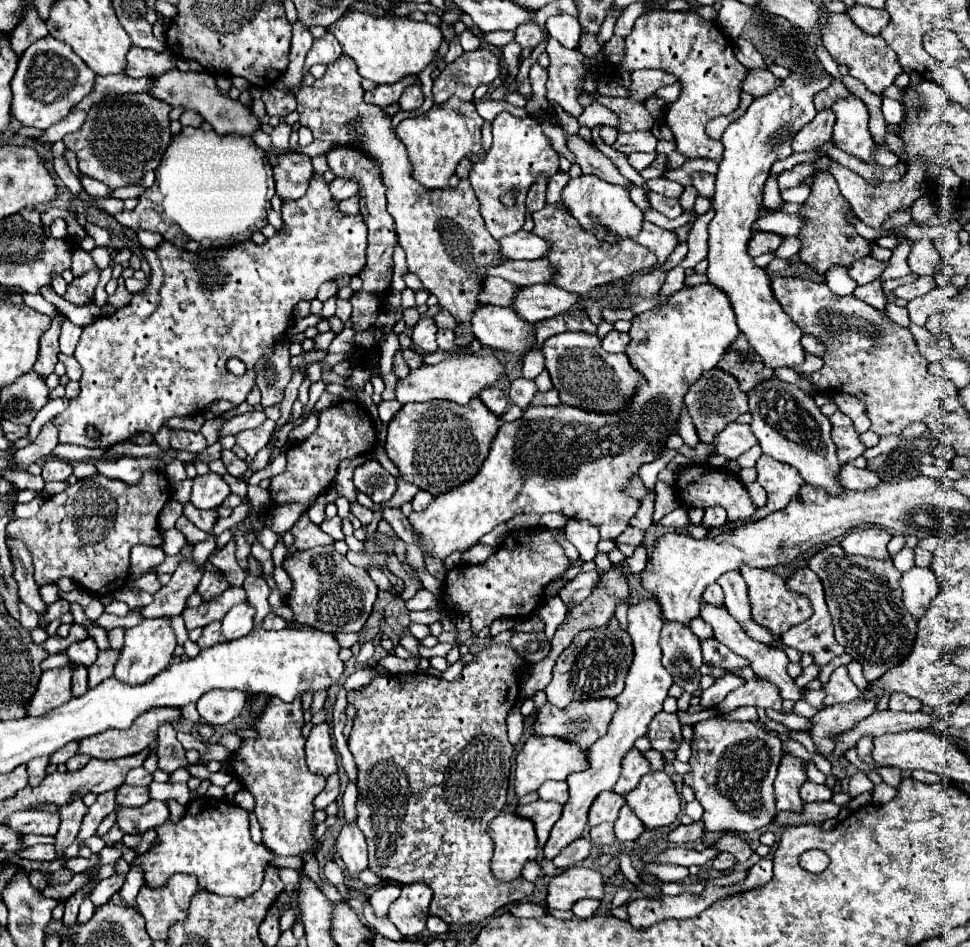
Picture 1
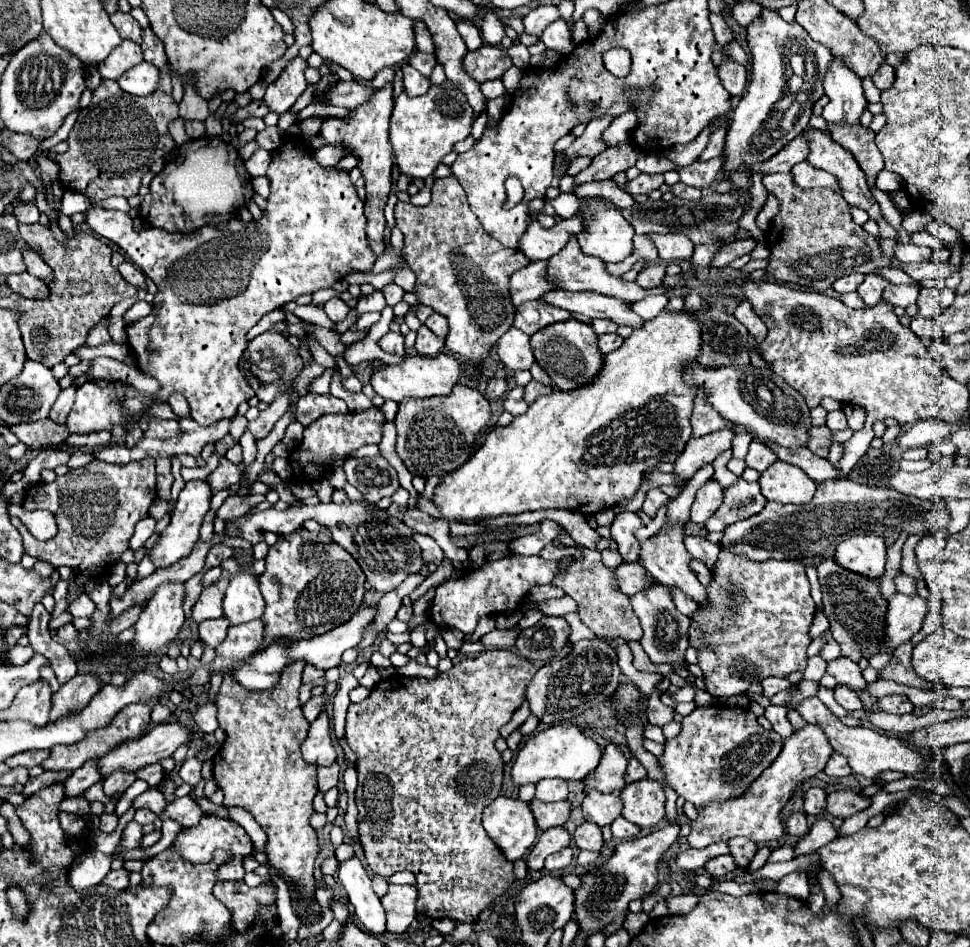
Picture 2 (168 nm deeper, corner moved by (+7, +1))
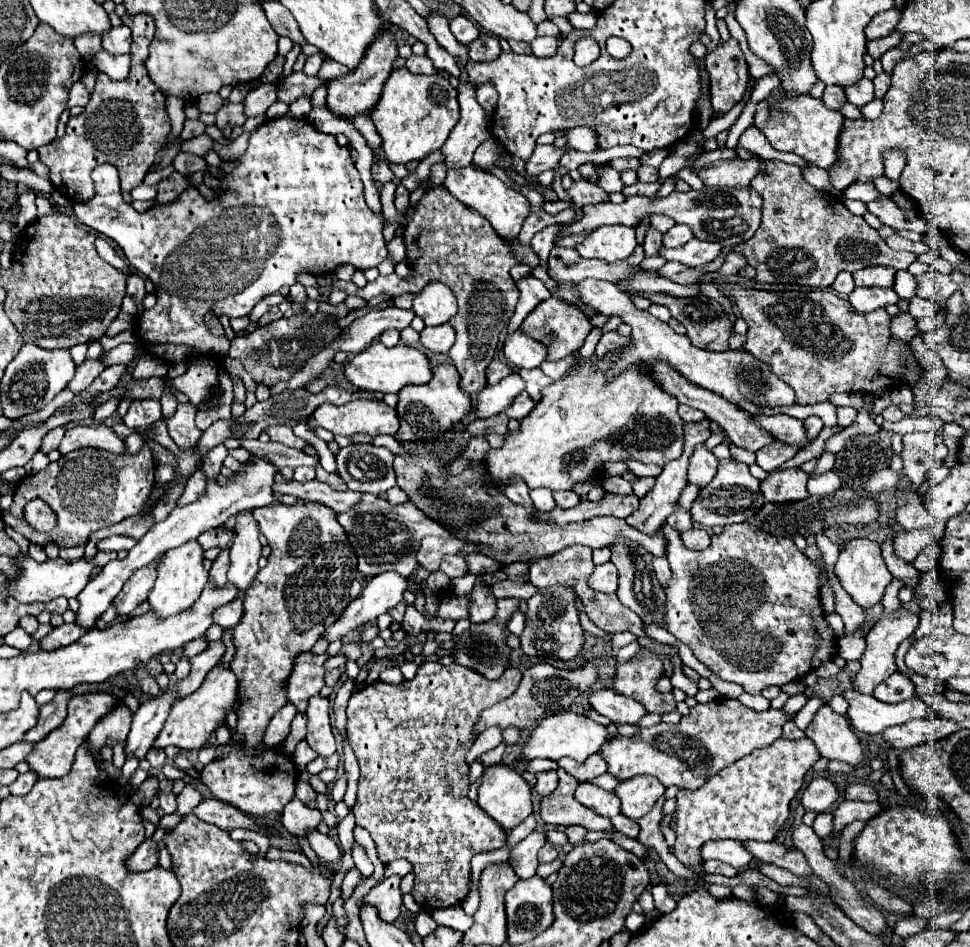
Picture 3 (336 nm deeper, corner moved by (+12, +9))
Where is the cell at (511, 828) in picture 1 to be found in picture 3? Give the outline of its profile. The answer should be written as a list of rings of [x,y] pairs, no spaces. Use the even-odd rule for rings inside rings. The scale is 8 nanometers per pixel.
[[[493,764],[483,770],[479,806],[509,832],[531,814],[531,788],[513,768]]]

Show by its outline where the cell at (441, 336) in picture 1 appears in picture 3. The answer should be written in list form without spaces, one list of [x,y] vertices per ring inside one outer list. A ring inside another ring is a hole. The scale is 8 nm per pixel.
[[[429,282],[413,300],[413,312],[423,318],[425,326],[437,326],[449,322],[457,312],[457,300],[449,286],[441,282]]]

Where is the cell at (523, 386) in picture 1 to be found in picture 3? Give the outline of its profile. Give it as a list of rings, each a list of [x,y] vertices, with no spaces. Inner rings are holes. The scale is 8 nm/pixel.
[[[523,392],[523,394],[519,394],[519,398],[513,402],[513,406],[505,410],[505,414],[507,414],[509,418],[523,420],[533,408],[535,408],[535,400],[533,400],[527,392]]]

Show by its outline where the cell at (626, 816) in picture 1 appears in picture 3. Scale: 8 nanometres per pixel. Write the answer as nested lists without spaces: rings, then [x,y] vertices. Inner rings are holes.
[[[617,814],[615,818],[611,818],[611,824],[615,826],[615,830],[619,830],[621,834],[625,834],[629,838],[637,838],[637,834],[639,834],[639,824],[623,814]]]

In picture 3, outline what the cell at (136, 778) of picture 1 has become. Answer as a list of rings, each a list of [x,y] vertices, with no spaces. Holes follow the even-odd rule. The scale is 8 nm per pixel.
[[[151,748],[149,750],[149,754],[147,754],[147,760],[149,760],[149,764],[153,766],[153,768],[161,768],[163,764],[165,764],[165,750],[161,750],[161,748]]]

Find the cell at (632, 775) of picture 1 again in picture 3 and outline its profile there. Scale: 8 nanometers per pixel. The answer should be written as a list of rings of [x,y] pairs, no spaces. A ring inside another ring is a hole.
[[[601,754],[589,756],[583,764],[573,764],[569,758],[561,758],[559,760],[559,766],[565,768],[571,776],[575,776],[579,782],[597,778],[597,776],[601,776],[607,770],[607,764],[603,762],[603,756]]]

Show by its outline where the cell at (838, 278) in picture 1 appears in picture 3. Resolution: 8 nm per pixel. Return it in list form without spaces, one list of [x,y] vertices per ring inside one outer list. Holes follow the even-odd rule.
[[[855,288],[849,298],[851,306],[857,312],[873,312],[877,308],[887,308],[889,304],[897,304],[899,296],[895,290],[883,290],[883,288]]]

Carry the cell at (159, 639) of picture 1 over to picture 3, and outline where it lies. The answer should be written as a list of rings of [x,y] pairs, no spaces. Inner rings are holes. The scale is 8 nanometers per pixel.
[[[189,540],[183,546],[175,548],[175,550],[167,550],[167,554],[159,560],[159,570],[157,570],[157,580],[155,586],[147,598],[147,602],[151,604],[151,608],[161,616],[161,618],[169,618],[173,614],[179,614],[183,610],[187,610],[201,594],[201,590],[207,584],[207,570],[203,568],[203,548],[197,540]]]

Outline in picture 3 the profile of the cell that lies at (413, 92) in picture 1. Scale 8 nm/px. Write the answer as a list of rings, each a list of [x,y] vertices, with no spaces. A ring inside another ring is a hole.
[[[411,56],[407,58],[405,66],[413,72],[413,74],[435,74],[435,66],[427,56]]]

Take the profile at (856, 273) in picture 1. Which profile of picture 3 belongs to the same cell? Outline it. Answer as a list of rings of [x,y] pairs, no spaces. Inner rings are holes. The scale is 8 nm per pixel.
[[[839,272],[835,282],[831,284],[831,288],[843,296],[849,296],[853,290],[855,290],[855,284],[853,284],[853,276],[851,272]]]

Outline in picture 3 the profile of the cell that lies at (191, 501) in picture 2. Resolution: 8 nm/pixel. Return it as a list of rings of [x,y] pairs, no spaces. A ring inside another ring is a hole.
[[[159,560],[151,562],[151,566],[145,566],[143,570],[137,570],[123,586],[123,590],[119,592],[119,596],[113,598],[113,606],[117,610],[117,614],[123,618],[127,616],[131,610],[135,610],[141,602],[147,600],[147,594],[153,588],[153,582],[157,578],[157,564]]]

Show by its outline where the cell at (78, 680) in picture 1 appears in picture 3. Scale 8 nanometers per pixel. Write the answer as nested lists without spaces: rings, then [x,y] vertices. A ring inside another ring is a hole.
[[[13,630],[13,632],[9,632],[9,634],[3,636],[3,644],[13,646],[13,648],[25,652],[25,650],[31,648],[33,640],[31,640],[31,636],[29,636],[25,630]]]

